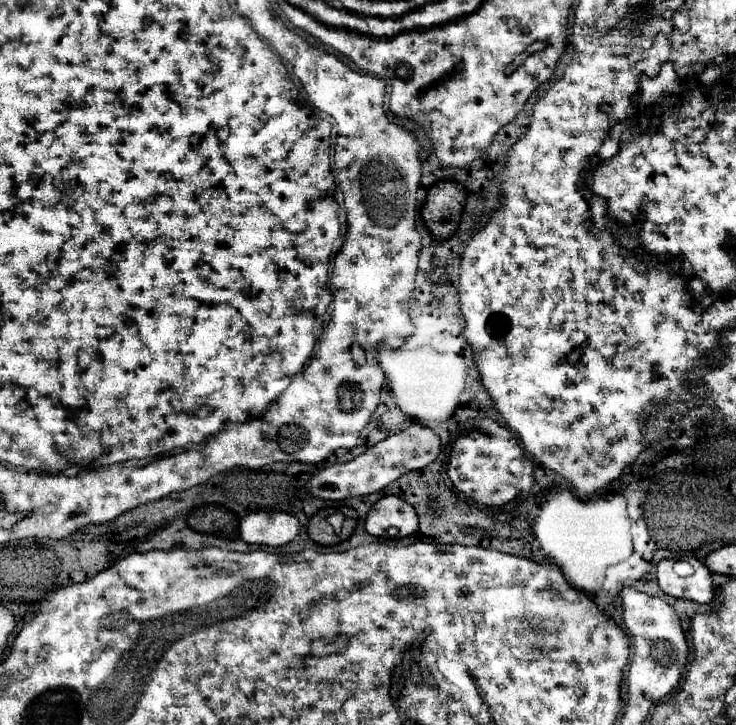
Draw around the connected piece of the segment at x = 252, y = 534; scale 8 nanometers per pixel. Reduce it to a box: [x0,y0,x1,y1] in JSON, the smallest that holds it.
[241,511,301,547]

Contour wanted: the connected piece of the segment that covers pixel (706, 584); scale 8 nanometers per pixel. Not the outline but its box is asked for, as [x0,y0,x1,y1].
[657,557,715,603]

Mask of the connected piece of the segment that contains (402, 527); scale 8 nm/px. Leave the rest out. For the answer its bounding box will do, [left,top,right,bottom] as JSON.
[365,495,419,539]

